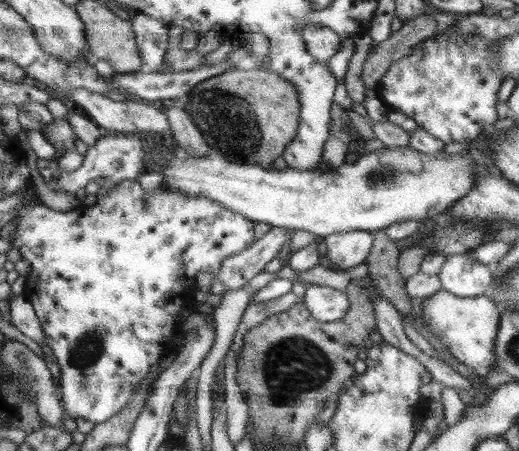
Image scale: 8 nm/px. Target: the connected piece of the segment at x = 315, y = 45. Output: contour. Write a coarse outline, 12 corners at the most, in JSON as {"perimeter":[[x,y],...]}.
{"perimeter":[[306,23],[299,30],[307,51],[320,63],[338,52],[331,28]]}

